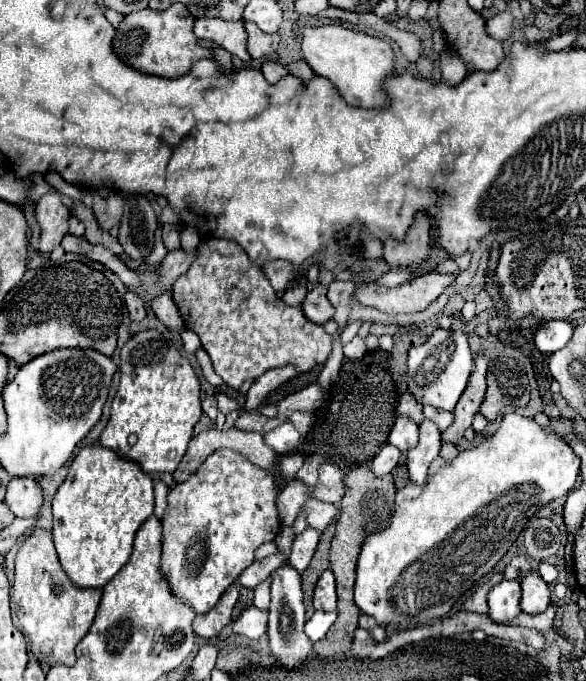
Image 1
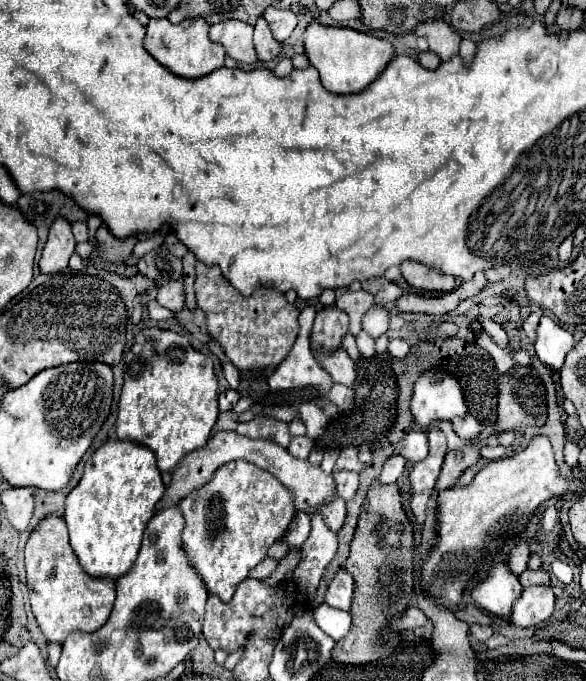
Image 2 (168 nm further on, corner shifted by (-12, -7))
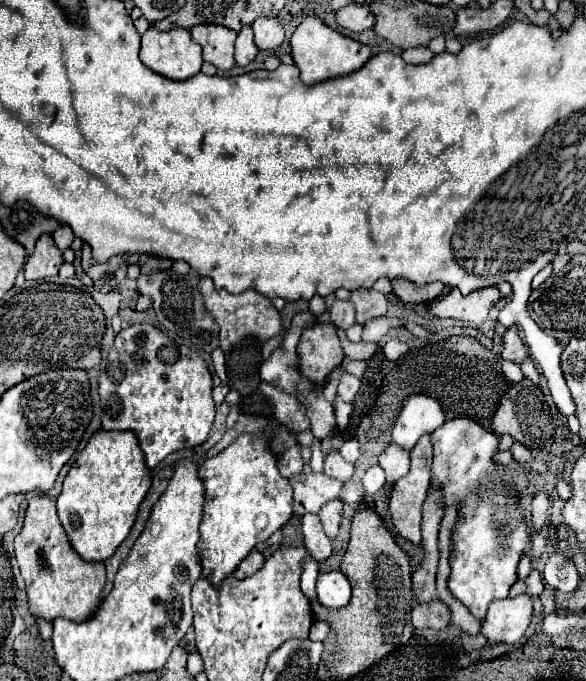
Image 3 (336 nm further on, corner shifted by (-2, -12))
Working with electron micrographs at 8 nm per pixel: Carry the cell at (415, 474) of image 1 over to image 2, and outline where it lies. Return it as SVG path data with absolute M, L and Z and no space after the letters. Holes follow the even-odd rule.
M429 430L429 454L425 460L417 462L411 470L411 492L413 492L413 500L411 500L411 508L413 514L417 518L417 524L425 522L425 510L427 504L431 500L435 482L439 478L445 454L447 454L447 442L445 442L445 434L441 430Z

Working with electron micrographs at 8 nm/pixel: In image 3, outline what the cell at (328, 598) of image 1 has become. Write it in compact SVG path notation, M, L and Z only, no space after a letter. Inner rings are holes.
M341 571L319 573L319 577L317 577L317 597L319 597L319 603L329 607L329 609L345 607L351 599L349 579Z

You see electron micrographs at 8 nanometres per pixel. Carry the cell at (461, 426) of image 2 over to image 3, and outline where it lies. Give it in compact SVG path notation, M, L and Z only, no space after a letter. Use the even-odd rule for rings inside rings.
M453 417L431 433L431 443L435 449L431 465L431 489L439 489L443 507L453 505L457 513L461 513L451 533L449 591L477 619L485 619L487 605L495 599L505 599L509 595L511 585L517 581L517 565L529 541L525 523L525 503L515 495L517 487L515 483L509 483L505 467L495 461L495 455L499 453L499 437L481 427L477 421L469 417Z

